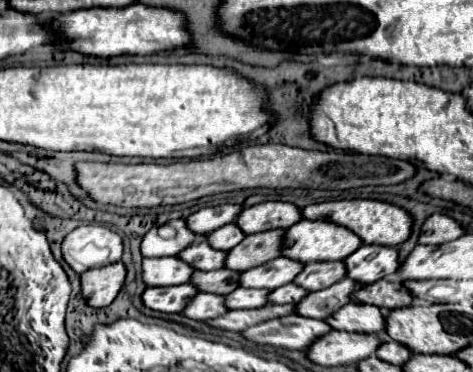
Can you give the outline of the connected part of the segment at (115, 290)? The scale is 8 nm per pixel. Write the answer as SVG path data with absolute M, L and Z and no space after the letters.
M115 262L103 268L91 268L85 274L81 274L83 296L95 308L109 306L121 292L125 284L125 276L127 270L123 262Z

